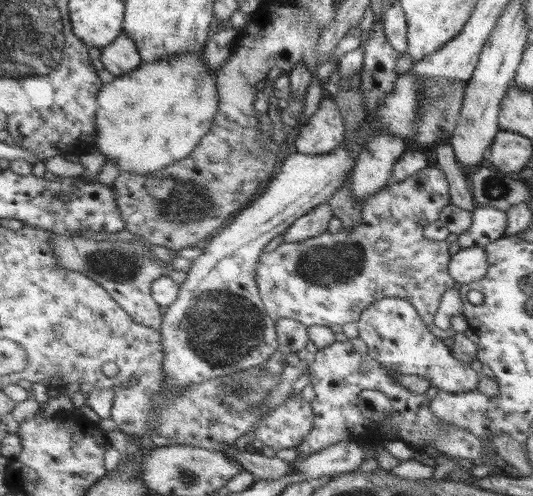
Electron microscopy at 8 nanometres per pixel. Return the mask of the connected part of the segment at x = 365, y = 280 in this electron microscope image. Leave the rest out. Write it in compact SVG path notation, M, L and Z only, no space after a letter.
M427 167L417 174L410 176L407 180L403 182L399 181L398 183L392 182L387 185L385 189L379 190L369 196L368 198L363 199L361 214L363 214L363 221L355 225L353 229L341 229L337 233L331 234L328 231L326 233L320 234L319 236L309 238L306 241L301 242L287 242L284 241L273 251L265 250L261 253L259 257L259 270L257 274L258 286L260 294L262 295L262 300L266 306L267 312L271 315L271 318L274 320L279 320L281 318L293 318L303 322L305 326L310 327L311 325L321 325L321 326L330 326L333 324L347 324L347 322L357 322L359 320L359 314L365 311L365 308L369 305L375 303L379 299L383 298L403 298L407 301L413 303L423 321L427 323L427 327L437 335L437 337L444 338L453 338L457 334L457 330L447 329L443 330L435 324L435 315L439 313L439 305L443 301L443 297L447 290L451 290L457 287L458 282L453 278L453 275L450 273L450 262L452 259L451 250L449 250L449 242L446 241L432 241L427 239L424 234L424 230L428 224L440 220L440 214L443 209L446 208L451 202L448 199L448 189L449 184L447 183L446 173L441 169L436 169L435 167Z

